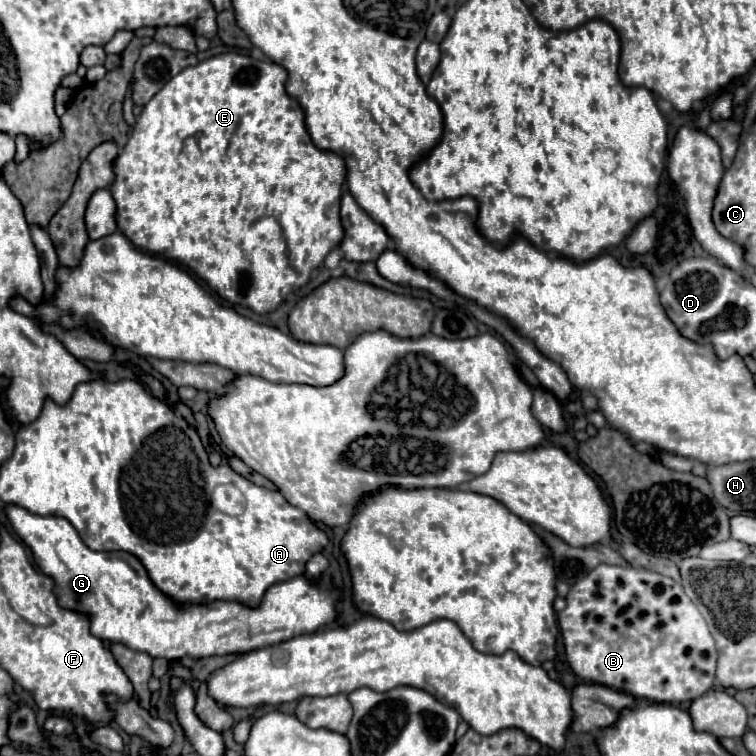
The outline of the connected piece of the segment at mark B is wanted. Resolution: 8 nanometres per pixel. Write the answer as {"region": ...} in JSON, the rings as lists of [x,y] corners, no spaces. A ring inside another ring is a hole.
{"region":[[[599,564],[597,568],[593,568],[587,576],[579,578],[569,594],[565,596],[565,610],[561,610],[557,614],[557,624],[559,624],[559,632],[561,632],[561,640],[565,646],[565,656],[567,662],[571,666],[571,670],[589,682],[595,684],[603,684],[609,686],[613,690],[625,692],[633,698],[647,698],[651,702],[667,702],[667,704],[681,704],[681,702],[691,702],[693,698],[697,698],[699,694],[705,694],[707,690],[711,690],[713,682],[715,682],[715,662],[717,662],[717,650],[715,650],[715,642],[707,630],[707,624],[703,620],[703,616],[699,614],[697,606],[689,600],[689,596],[683,592],[683,586],[677,584],[675,580],[671,580],[669,576],[663,576],[659,572],[651,572],[647,568],[633,568],[633,566],[611,566],[611,564]]]}

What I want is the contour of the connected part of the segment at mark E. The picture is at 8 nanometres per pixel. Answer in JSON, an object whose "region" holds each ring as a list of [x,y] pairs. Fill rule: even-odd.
{"region":[[[227,52],[207,58],[195,66],[185,68],[175,78],[171,78],[145,106],[141,116],[137,118],[129,142],[123,152],[115,160],[115,182],[111,186],[111,194],[117,202],[117,228],[123,232],[131,244],[139,250],[147,250],[155,256],[177,260],[179,264],[193,270],[201,280],[209,284],[221,298],[231,304],[249,306],[257,314],[273,312],[289,294],[303,284],[307,284],[311,272],[323,262],[323,258],[341,242],[343,226],[339,216],[339,204],[343,194],[343,182],[347,176],[345,160],[335,152],[319,150],[305,128],[305,116],[297,100],[287,96],[285,92],[287,70],[275,62],[253,60],[251,56]]]}

